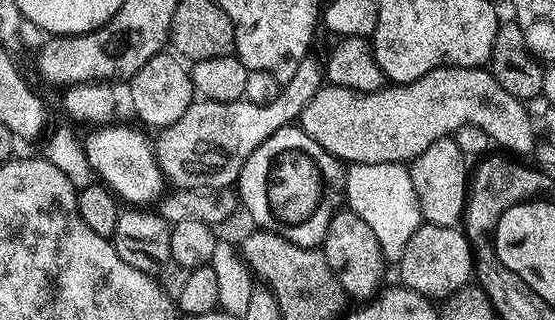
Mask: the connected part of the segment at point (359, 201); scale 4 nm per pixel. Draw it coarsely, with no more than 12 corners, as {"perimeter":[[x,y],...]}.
{"perimeter":[[350,164],[348,208],[386,259],[423,224],[404,164]]}

